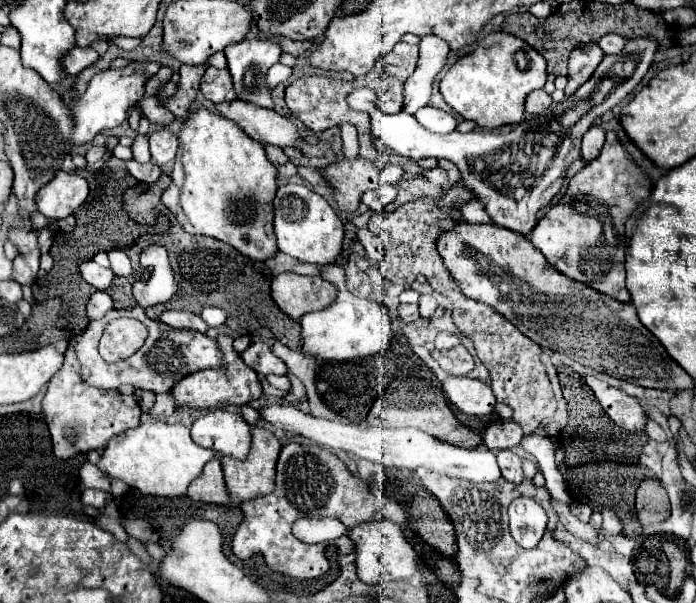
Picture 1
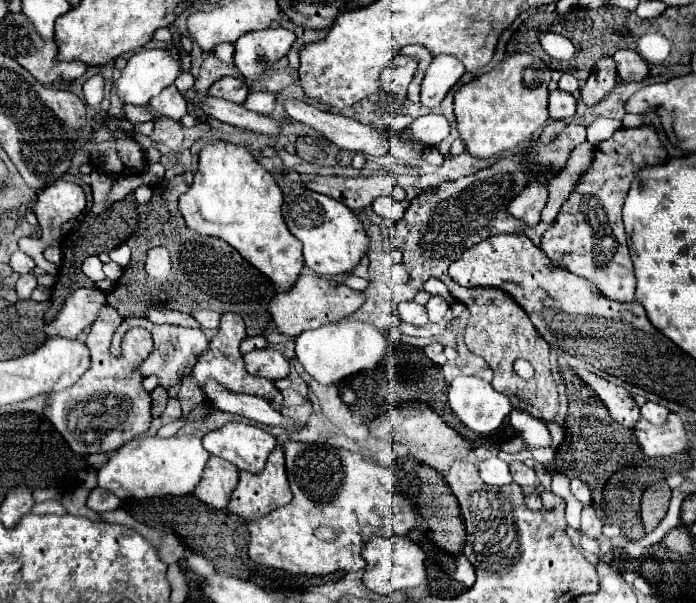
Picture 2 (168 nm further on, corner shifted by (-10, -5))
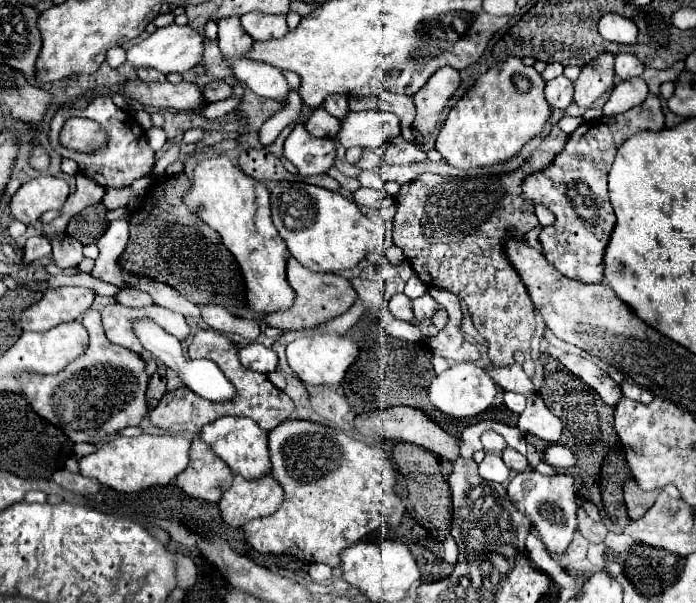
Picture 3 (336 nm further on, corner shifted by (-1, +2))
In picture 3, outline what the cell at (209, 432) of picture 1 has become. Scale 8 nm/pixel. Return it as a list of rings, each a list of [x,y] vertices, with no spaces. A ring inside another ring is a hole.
[[[221,417],[201,429],[201,439],[211,445],[211,449],[231,467],[233,473],[243,475],[245,479],[259,479],[271,471],[267,431],[263,431],[255,421],[247,417]]]

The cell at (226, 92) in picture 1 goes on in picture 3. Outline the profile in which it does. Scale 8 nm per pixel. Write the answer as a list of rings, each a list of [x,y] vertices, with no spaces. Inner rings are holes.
[[[223,79],[211,81],[211,83],[209,83],[209,85],[205,85],[205,89],[203,89],[203,97],[207,99],[207,103],[227,99],[229,95],[231,95],[231,87],[229,87]]]

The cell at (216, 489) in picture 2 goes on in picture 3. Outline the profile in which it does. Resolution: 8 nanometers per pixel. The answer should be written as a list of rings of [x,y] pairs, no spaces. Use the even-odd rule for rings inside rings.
[[[195,439],[191,445],[191,463],[177,477],[177,485],[191,497],[217,503],[231,481],[233,473],[227,463],[205,441]]]

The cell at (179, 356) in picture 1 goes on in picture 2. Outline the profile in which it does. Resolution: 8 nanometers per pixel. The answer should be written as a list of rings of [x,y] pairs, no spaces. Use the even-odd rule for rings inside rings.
[[[126,318],[126,320],[122,320],[120,328],[116,330],[110,350],[122,350],[120,344],[122,344],[124,334],[136,326],[146,328],[154,340],[154,348],[142,364],[142,376],[156,376],[160,380],[160,386],[164,386],[164,388],[178,384],[186,374],[190,374],[200,352],[204,352],[208,348],[208,338],[204,336],[204,332],[200,328],[184,328],[184,326],[174,326],[174,324],[152,324],[146,318]]]

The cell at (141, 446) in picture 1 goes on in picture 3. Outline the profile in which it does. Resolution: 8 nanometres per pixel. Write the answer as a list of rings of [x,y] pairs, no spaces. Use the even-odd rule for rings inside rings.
[[[139,435],[139,437],[115,437],[103,443],[95,453],[79,461],[85,477],[97,479],[101,485],[117,489],[121,493],[135,493],[153,485],[169,485],[189,465],[191,439],[183,435]]]

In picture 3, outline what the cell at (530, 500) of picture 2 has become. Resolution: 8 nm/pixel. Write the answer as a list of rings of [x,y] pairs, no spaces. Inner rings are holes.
[[[523,471],[517,473],[509,481],[509,497],[515,503],[515,507],[533,523],[535,531],[541,535],[541,541],[549,551],[563,551],[569,541],[573,539],[573,531],[577,527],[575,511],[575,489],[573,489],[573,477],[571,475],[555,475],[555,477],[545,477],[537,471]]]

